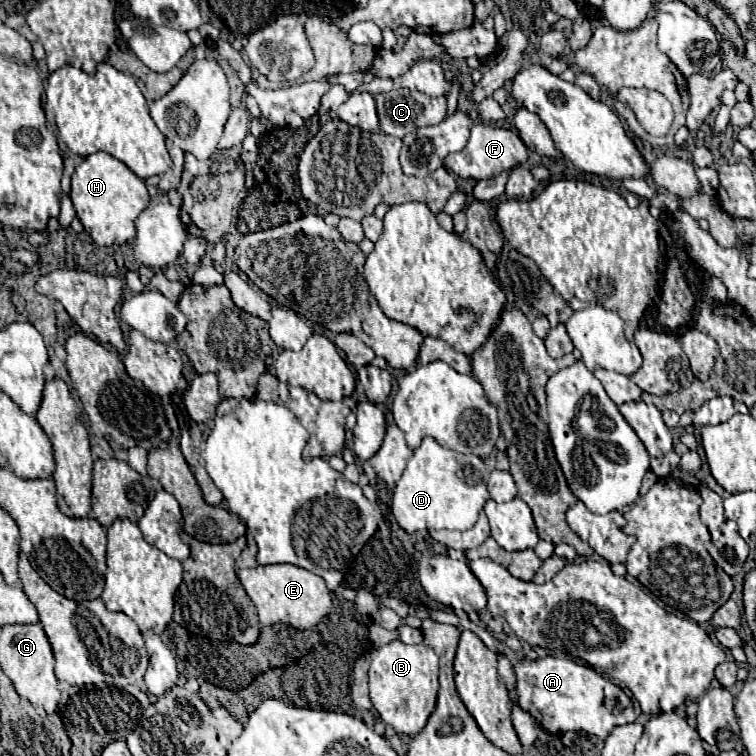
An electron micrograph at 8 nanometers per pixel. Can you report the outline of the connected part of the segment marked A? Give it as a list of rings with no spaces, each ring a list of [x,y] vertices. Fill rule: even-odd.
[[[547,655],[543,659],[521,659],[513,663],[515,671],[515,693],[517,703],[523,711],[531,713],[535,723],[551,735],[563,735],[567,731],[585,731],[599,739],[607,735],[617,725],[627,725],[635,721],[635,711],[631,699],[609,679],[601,677],[589,665],[579,665],[573,659],[559,659]]]

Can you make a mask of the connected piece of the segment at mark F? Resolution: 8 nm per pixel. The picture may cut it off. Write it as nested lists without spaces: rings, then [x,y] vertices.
[[[477,123],[471,127],[471,137],[459,153],[451,153],[445,157],[445,169],[453,171],[461,179],[489,179],[505,169],[513,169],[527,161],[527,147],[519,139],[517,133],[509,129],[501,129],[487,123]]]

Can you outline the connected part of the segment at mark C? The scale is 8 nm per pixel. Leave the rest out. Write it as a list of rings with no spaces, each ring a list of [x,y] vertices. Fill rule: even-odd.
[[[395,89],[375,95],[375,101],[381,131],[393,137],[403,137],[447,117],[447,97],[429,97],[419,91]]]

